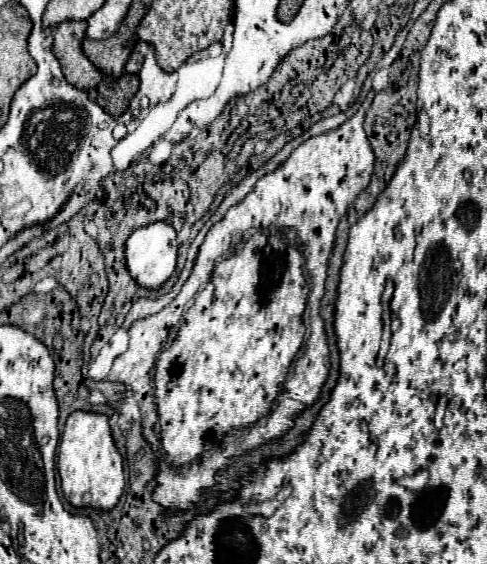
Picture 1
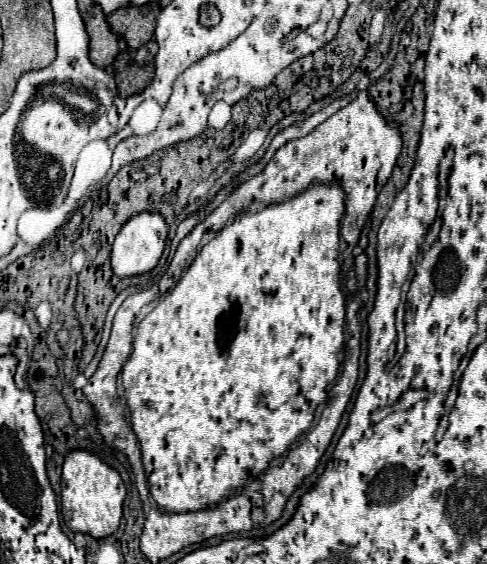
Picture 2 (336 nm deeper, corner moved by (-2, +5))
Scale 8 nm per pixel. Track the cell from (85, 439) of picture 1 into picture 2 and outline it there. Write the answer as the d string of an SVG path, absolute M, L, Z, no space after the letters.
M74 450L64 460L62 472L62 518L64 524L76 534L90 534L92 538L106 538L114 534L122 518L122 502L126 498L126 486L116 470L104 464L96 454L86 450Z

